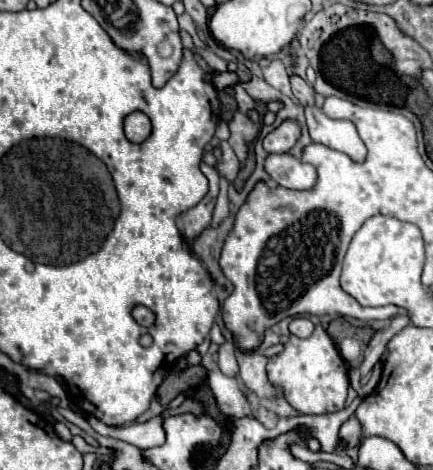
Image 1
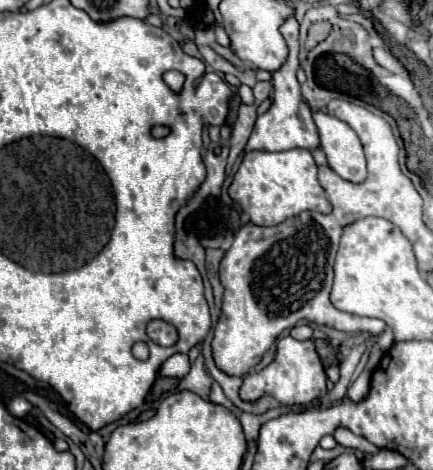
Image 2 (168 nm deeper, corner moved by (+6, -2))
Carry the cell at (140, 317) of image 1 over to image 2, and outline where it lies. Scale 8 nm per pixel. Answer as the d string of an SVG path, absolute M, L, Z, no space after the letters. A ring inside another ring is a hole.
M152 321L148 325L148 337L162 347L170 347L178 341L178 331L174 325L166 323L166 321Z

